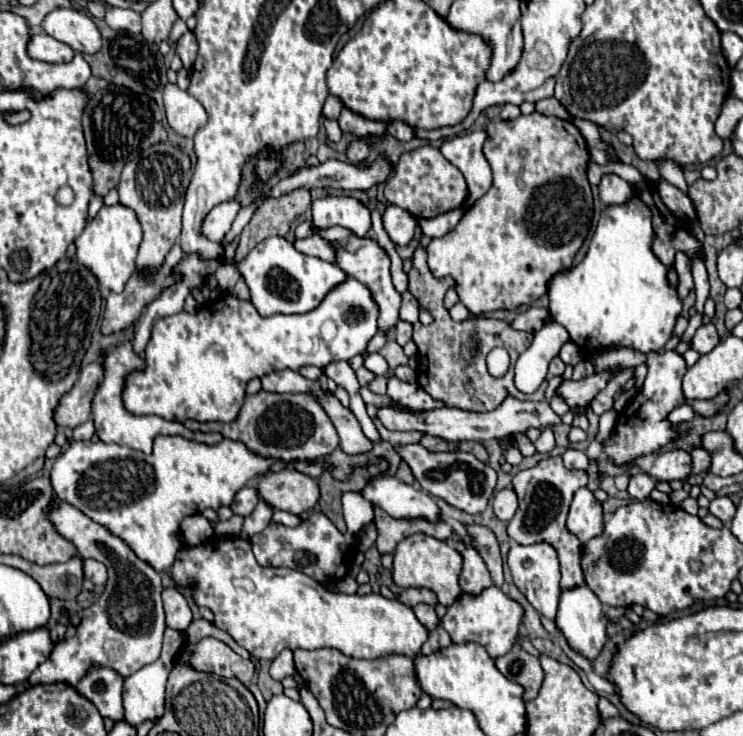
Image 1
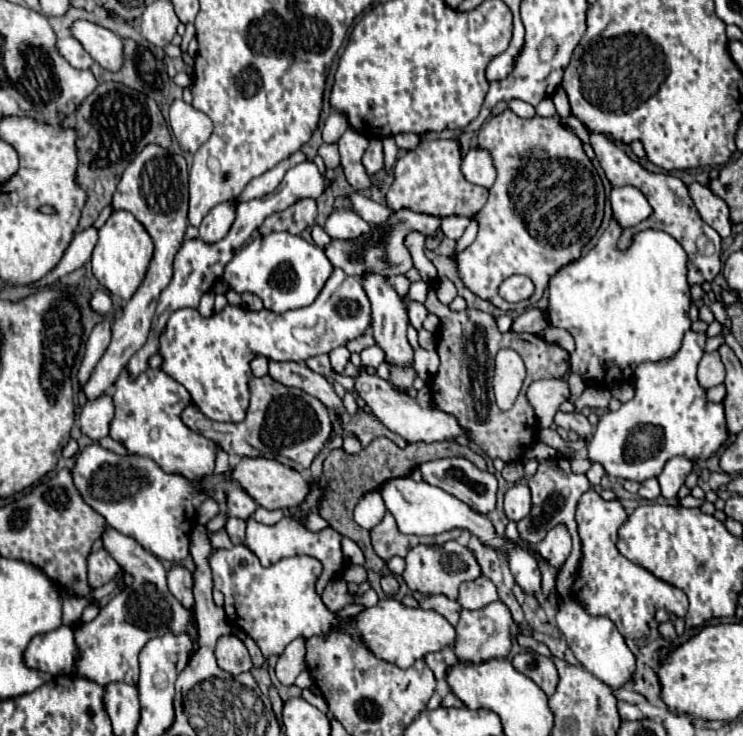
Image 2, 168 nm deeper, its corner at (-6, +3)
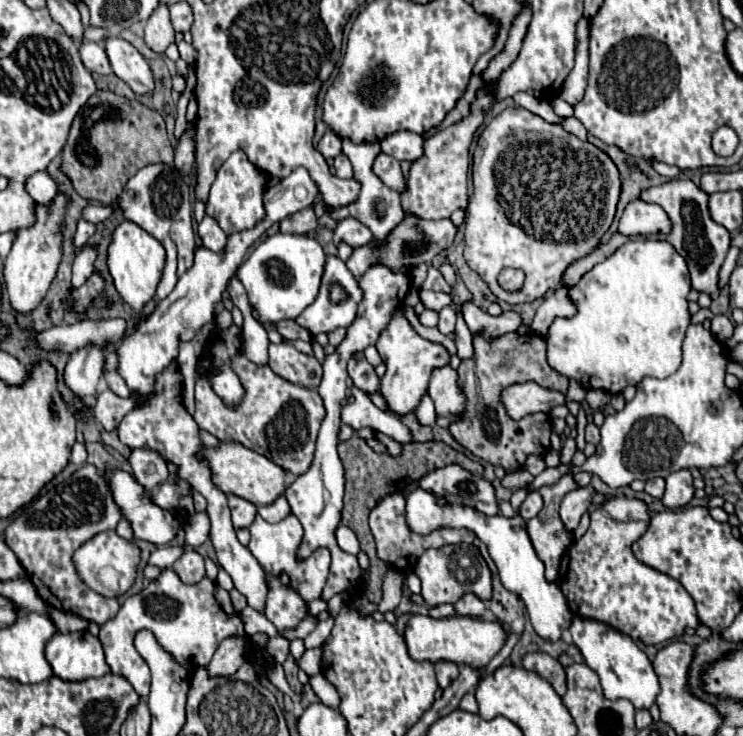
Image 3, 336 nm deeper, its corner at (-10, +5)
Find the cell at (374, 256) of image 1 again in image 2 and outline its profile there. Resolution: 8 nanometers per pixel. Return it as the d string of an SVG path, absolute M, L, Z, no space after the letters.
M366 272L362 274L362 286L370 298L372 304L372 334L376 344L384 350L386 362L388 364L398 364L406 366L412 364L412 346L408 344L406 330L408 330L408 300L400 296L394 286L388 282L386 276L376 274L376 272Z

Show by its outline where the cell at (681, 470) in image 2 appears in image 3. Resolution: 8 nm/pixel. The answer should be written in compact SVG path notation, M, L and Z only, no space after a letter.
M688 470L672 472L666 478L666 492L662 496L662 502L666 508L676 510L684 508L694 498L694 486L692 486L692 474Z

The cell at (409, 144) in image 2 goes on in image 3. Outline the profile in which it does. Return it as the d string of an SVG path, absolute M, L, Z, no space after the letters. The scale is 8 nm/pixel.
M394 132L390 136L386 136L382 142L382 152L394 156L396 160L408 160L414 162L424 154L424 138L414 134L414 132Z

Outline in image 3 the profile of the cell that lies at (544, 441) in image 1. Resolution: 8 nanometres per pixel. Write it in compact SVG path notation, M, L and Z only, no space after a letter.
M530 456L528 460L526 460L526 464L524 464L524 468L532 474L532 476L538 476L544 468L546 468L546 464L544 464L544 460L542 460L542 456Z

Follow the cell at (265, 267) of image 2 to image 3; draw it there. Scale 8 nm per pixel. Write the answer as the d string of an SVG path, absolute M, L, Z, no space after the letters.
M278 232L258 244L258 248L240 266L236 276L244 284L250 306L258 312L260 324L270 330L280 320L294 320L306 306L316 300L324 264L326 254L314 238Z

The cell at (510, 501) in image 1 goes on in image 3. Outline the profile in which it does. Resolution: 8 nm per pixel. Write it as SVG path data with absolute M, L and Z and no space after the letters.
M530 492L526 496L526 500L522 502L522 506L520 506L520 516L524 520L530 520L530 518L538 516L538 512L542 510L542 506L544 506L544 500L542 500L540 492Z

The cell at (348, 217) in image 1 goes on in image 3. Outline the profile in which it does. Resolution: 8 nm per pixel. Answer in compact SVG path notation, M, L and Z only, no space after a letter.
M346 218L342 222L338 222L336 230L334 230L334 244L338 246L340 242L346 242L352 248L360 248L366 246L372 240L370 230L360 224L356 218Z

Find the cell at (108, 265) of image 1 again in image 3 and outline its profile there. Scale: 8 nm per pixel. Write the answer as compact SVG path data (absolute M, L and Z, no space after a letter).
M122 222L112 236L112 244L108 250L108 268L114 278L116 290L122 296L122 300L136 312L140 312L156 294L156 286L162 278L166 262L166 252L164 246L150 236L146 230L142 230L134 222Z

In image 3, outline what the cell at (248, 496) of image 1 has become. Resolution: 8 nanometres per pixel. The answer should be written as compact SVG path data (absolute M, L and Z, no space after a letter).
M234 494L228 496L228 506L232 512L232 524L236 530L240 528L248 528L254 522L256 516L256 506L244 498L238 498Z

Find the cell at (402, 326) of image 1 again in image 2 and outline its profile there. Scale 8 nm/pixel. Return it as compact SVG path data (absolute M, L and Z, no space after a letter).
M410 302L410 324L412 324L416 330L422 328L422 322L424 322L426 316L428 316L428 310L424 308L424 304L420 304L420 302Z

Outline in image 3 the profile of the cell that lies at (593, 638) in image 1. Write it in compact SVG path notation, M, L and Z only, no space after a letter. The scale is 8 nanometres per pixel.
M574 618L570 626L572 642L582 652L586 664L600 676L600 684L604 688L604 696L608 700L626 698L632 702L636 710L650 710L650 706L656 702L660 684L658 676L654 674L652 662L648 656L634 644L634 640L602 622L586 620L586 618Z

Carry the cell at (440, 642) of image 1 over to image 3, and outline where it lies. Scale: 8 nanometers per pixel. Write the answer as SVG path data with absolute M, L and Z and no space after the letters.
M438 662L436 664L436 678L438 678L440 688L450 686L450 682L454 678L458 678L458 666L454 662Z

